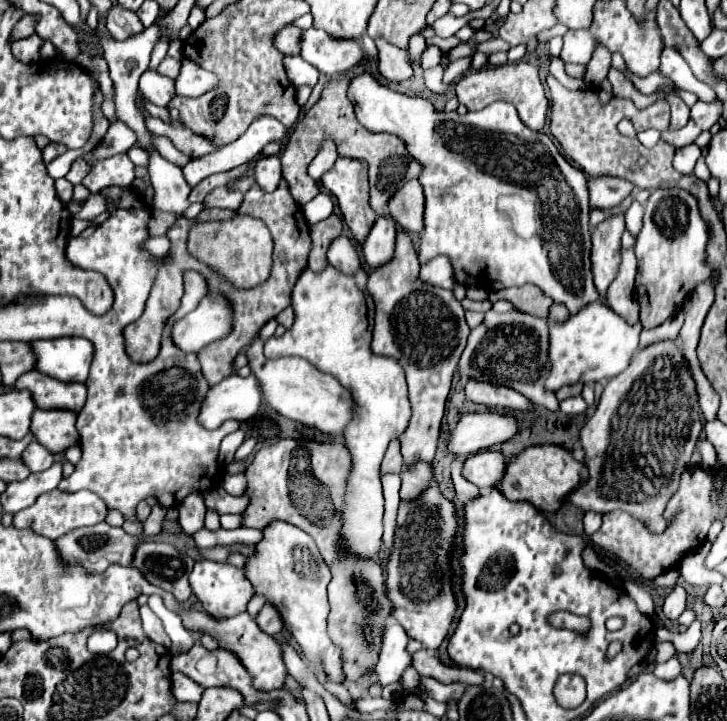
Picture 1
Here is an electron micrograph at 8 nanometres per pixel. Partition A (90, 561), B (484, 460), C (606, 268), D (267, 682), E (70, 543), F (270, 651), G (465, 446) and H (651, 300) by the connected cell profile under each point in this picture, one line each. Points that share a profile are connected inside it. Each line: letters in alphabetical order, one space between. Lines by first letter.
A E
B
C
D F
G
H

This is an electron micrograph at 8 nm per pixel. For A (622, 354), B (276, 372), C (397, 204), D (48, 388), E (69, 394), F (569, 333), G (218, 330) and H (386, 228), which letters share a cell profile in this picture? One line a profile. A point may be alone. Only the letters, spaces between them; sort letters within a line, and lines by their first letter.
A F
B
C
D E
G
H

